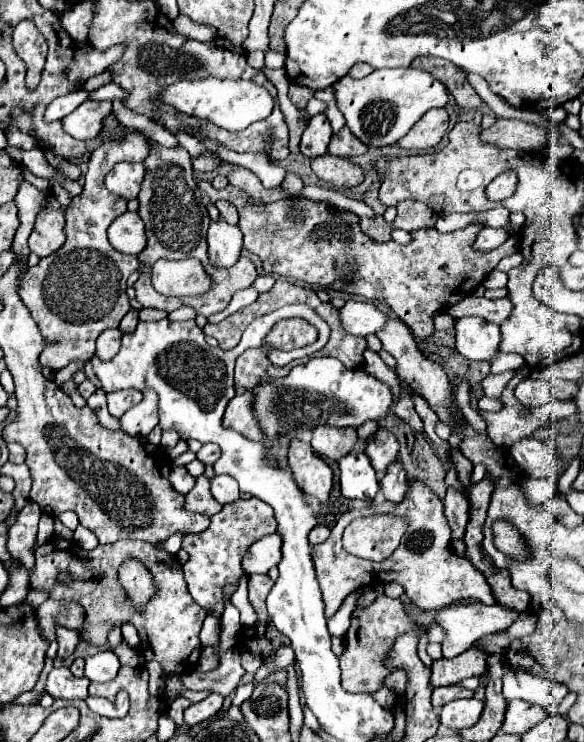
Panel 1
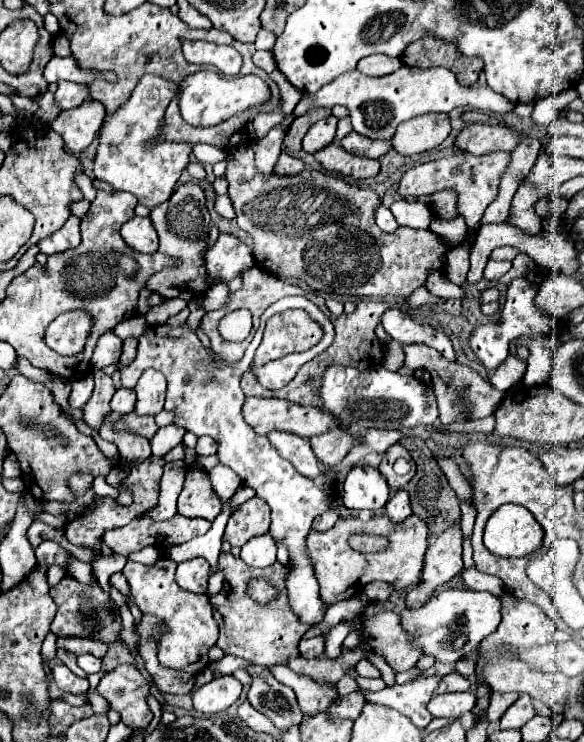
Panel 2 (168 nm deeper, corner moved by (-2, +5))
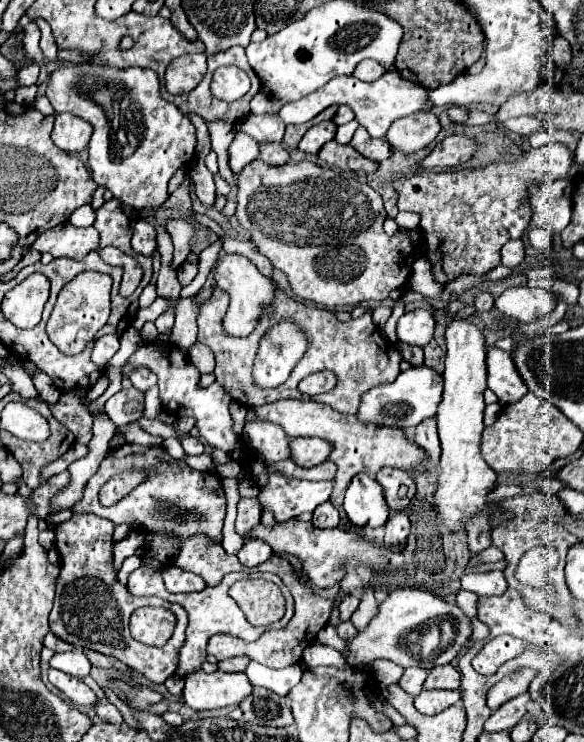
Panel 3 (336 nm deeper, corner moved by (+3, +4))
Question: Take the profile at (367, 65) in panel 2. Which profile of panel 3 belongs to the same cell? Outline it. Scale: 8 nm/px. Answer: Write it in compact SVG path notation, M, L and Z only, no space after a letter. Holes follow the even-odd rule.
M365 59L365 61L361 61L357 67L355 67L355 77L357 79L361 79L361 81L375 81L375 79L379 79L381 75L383 75L385 71L383 71L383 67L379 67L379 63L375 63L375 61L371 61L371 59Z

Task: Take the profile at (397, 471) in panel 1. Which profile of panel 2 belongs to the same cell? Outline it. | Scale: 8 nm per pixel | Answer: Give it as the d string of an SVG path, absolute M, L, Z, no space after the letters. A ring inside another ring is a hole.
M402 488L402 490L396 490L394 496L388 500L386 504L386 514L394 520L394 522L402 522L404 518L408 518L412 514L412 508L410 508L410 494Z

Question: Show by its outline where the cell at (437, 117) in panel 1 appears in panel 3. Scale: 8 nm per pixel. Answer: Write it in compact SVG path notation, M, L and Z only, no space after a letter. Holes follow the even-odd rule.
M417 111L403 119L397 119L387 131L387 141L393 149L399 149L403 153L415 153L419 149L425 149L439 131L441 125L433 113Z

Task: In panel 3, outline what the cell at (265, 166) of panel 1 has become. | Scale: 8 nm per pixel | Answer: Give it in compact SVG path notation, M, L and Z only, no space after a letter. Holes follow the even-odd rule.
M249 113L235 127L237 131L249 133L257 141L281 141L285 135L285 123L279 115L253 115Z

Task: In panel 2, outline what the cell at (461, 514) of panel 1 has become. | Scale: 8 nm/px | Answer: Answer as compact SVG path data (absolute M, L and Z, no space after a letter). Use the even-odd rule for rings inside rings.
M460 522L450 524L426 552L426 564L422 584L412 588L406 596L408 608L422 608L432 592L448 582L452 576L462 572L462 526Z

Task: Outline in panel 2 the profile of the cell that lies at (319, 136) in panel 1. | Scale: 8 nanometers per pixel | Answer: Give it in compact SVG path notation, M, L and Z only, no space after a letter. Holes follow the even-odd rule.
M328 116L328 118L322 118L320 122L316 122L304 136L302 140L302 148L310 154L326 148L328 144L334 142L336 138L336 122L338 118L336 116Z

